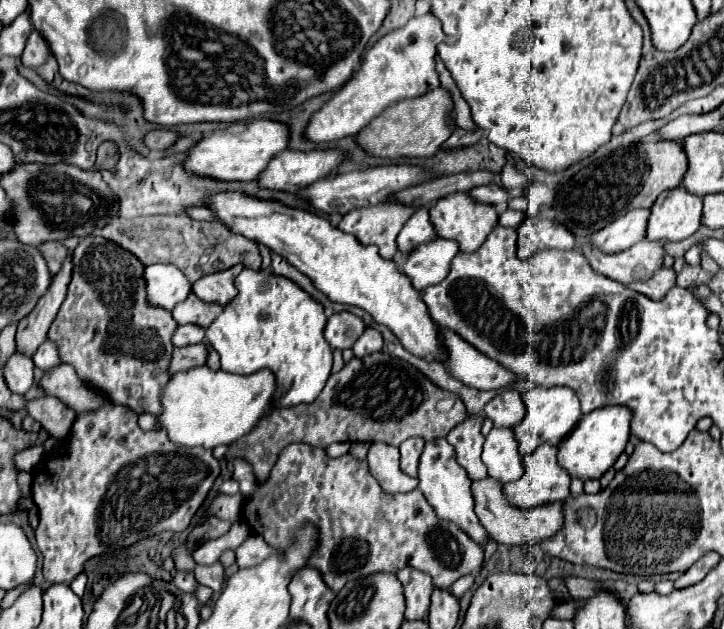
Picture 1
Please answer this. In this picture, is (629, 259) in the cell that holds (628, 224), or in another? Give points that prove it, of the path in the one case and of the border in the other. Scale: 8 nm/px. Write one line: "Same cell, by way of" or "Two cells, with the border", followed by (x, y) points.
Two cells, with the border (589, 241), (594, 248), (608, 254), (615, 254), (616, 252), (628, 250), (634, 244), (645, 239)

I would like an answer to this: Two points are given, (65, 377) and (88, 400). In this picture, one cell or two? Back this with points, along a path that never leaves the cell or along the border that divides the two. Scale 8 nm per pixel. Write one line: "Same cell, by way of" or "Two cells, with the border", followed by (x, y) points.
Same cell, by way of (73, 389)

